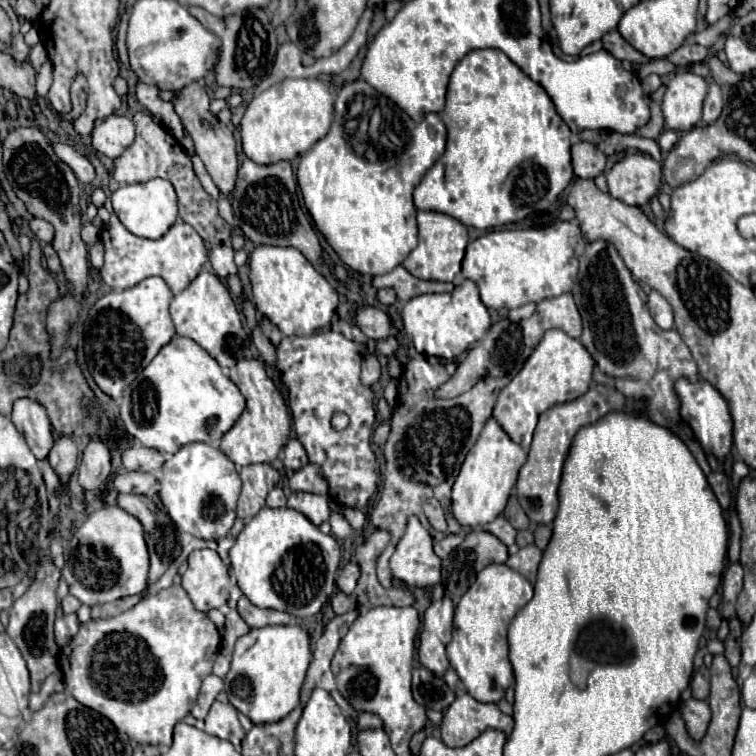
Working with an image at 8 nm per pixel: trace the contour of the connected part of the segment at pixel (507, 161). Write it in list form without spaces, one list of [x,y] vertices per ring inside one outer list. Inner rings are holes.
[[[473,50],[463,60],[459,60],[455,70],[451,72],[441,120],[447,126],[447,148],[413,192],[417,210],[443,212],[447,216],[453,216],[461,224],[479,230],[495,228],[509,222],[519,222],[533,212],[547,210],[573,178],[569,154],[571,130],[557,116],[547,92],[539,84],[531,82],[499,50]],[[509,174],[519,174],[519,182],[513,182]]]

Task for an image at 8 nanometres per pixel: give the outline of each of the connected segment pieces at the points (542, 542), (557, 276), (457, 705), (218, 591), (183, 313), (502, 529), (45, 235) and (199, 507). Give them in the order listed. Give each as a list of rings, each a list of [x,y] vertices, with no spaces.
[[[549,524],[537,526],[535,528],[535,546],[541,548],[541,550],[545,550],[547,544],[549,544],[549,540],[551,540],[551,526]]]
[[[557,222],[547,228],[527,228],[527,230],[495,230],[479,236],[477,240],[467,244],[463,268],[463,278],[473,280],[479,286],[481,300],[487,308],[517,308],[527,302],[541,302],[545,298],[571,292],[577,278],[577,250],[585,250],[585,240],[581,230],[573,222]]]
[[[461,694],[443,714],[441,740],[451,748],[461,748],[489,728],[509,734],[513,730],[513,718],[503,714],[493,702],[483,704],[469,694]]]
[[[201,548],[189,554],[189,568],[181,576],[181,586],[197,610],[209,612],[211,608],[225,606],[229,600],[227,584],[227,568],[215,550]]]
[[[203,270],[183,292],[173,294],[169,311],[177,334],[195,340],[219,362],[219,366],[231,368],[241,358],[249,336],[241,324],[239,312],[229,296],[229,290],[215,274]]]
[[[497,516],[493,522],[485,524],[483,528],[485,528],[487,532],[493,532],[505,546],[515,544],[515,534],[517,534],[517,530],[515,530],[503,516]]]
[[[31,218],[29,220],[29,228],[33,232],[33,236],[41,242],[51,242],[53,240],[53,226],[41,218]]]
[[[221,438],[215,442],[217,446],[205,442],[187,444],[163,464],[159,490],[161,502],[181,532],[193,534],[201,540],[219,540],[229,534],[241,492],[241,478],[235,464],[221,452],[220,442]]]

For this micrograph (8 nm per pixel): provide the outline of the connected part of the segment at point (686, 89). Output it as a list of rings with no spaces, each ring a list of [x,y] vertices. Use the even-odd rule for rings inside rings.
[[[677,72],[663,96],[665,126],[677,132],[691,130],[701,120],[701,106],[707,96],[707,82],[693,72]]]

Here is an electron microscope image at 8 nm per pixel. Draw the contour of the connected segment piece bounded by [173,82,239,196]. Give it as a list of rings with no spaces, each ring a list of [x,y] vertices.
[[[193,82],[187,88],[183,88],[181,92],[177,92],[175,98],[173,98],[173,106],[175,106],[175,110],[177,110],[185,130],[193,138],[195,152],[203,160],[203,164],[205,164],[207,172],[211,174],[213,182],[217,184],[217,188],[221,190],[223,196],[229,196],[233,192],[233,188],[235,188],[237,168],[239,168],[237,144],[235,144],[233,132],[223,122],[219,122],[217,116],[211,114],[211,110],[209,110],[209,96],[207,96],[205,88],[201,84],[197,84],[197,82]]]

